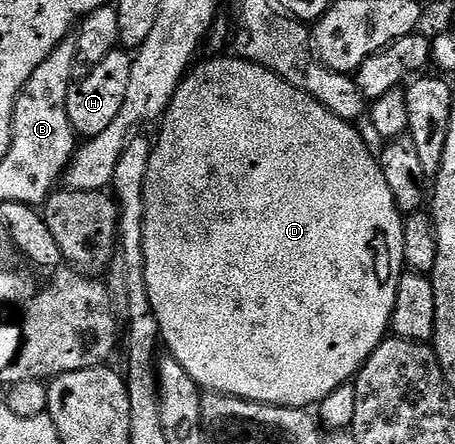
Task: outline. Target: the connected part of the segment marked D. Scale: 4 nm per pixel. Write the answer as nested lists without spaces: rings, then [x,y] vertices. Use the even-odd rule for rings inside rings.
[[[230,56],[230,58],[213,58],[210,62],[194,65],[181,81],[180,88],[175,92],[171,104],[167,108],[165,117],[160,123],[161,135],[153,142],[153,154],[149,157],[149,167],[147,168],[147,180],[145,181],[145,223],[143,224],[143,252],[145,253],[145,287],[147,296],[151,300],[153,314],[159,320],[161,329],[161,341],[164,349],[177,361],[183,364],[187,376],[195,380],[202,391],[215,394],[229,394],[232,398],[242,398],[248,402],[265,402],[269,406],[291,406],[294,408],[313,408],[323,401],[335,388],[352,383],[356,379],[357,373],[363,368],[363,364],[379,348],[379,344],[390,333],[393,325],[393,313],[397,303],[397,293],[399,292],[399,280],[403,271],[406,269],[405,257],[403,256],[403,228],[405,218],[401,209],[395,204],[395,196],[391,196],[391,188],[387,186],[387,176],[383,176],[381,163],[369,151],[367,143],[361,139],[358,128],[352,122],[344,122],[339,116],[332,114],[323,104],[305,94],[299,88],[287,84],[275,72],[263,68],[259,64],[249,62],[245,58]]]

